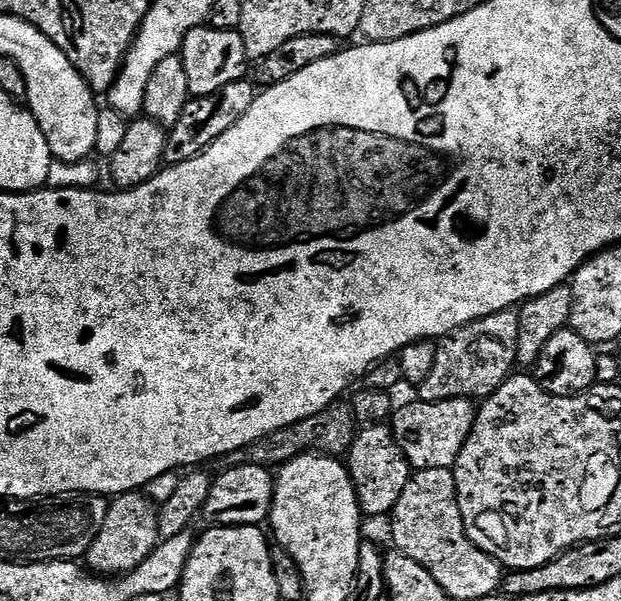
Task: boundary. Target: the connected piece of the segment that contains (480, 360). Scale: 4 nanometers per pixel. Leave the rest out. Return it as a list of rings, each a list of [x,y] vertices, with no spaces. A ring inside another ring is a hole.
[[[496,312],[482,320],[471,322],[450,332],[437,344],[435,364],[427,380],[420,384],[419,396],[427,402],[444,400],[480,401],[490,396],[509,379],[517,364],[519,346],[519,318],[517,312]],[[513,368],[513,369],[512,369]]]

